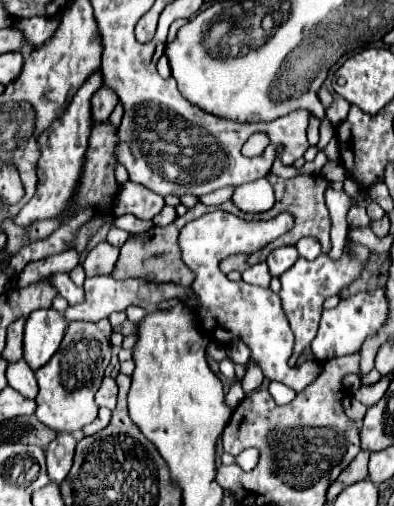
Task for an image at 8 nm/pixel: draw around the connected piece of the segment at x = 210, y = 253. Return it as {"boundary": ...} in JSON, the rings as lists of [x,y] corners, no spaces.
{"boundary":[[[217,210],[203,215],[197,222],[189,222],[179,234],[179,244],[183,252],[183,262],[187,262],[187,266],[195,272],[195,282],[191,284],[193,293],[184,303],[197,311],[203,333],[223,344],[243,340],[251,348],[251,358],[257,360],[263,368],[265,378],[283,382],[295,392],[301,392],[321,374],[323,367],[315,360],[309,360],[301,366],[289,366],[293,336],[278,294],[269,288],[249,286],[243,280],[230,281],[219,270],[219,262],[225,256],[255,252],[291,228],[293,216],[287,212],[265,222],[247,222],[233,214]]]}

